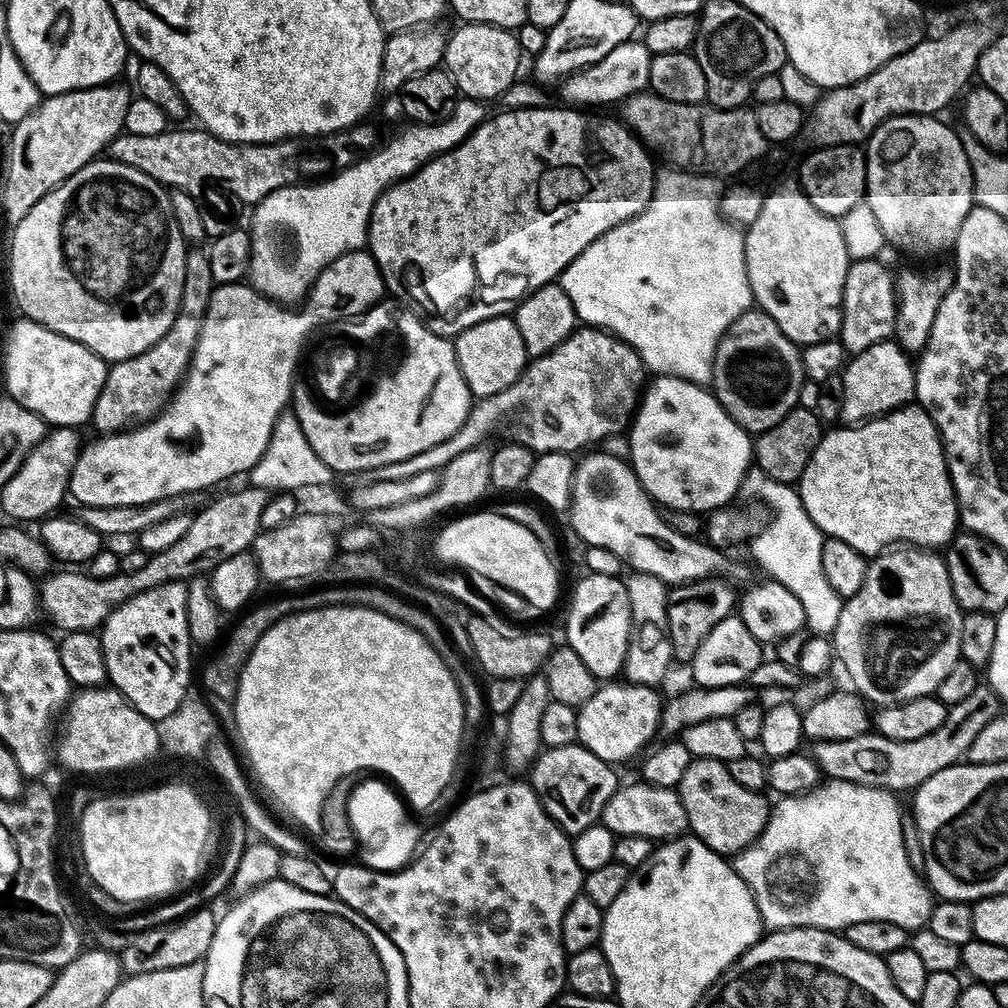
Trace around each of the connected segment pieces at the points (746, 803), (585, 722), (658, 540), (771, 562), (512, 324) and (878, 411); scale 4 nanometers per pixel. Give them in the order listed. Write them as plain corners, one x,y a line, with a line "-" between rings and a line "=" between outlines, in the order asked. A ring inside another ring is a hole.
693,759
682,774
678,789
682,806
686,806
686,818
691,835
697,836
710,850
725,858
752,845
762,834
768,821
770,800
764,792
746,790
734,778
730,778
727,763
718,760
=
601,683
594,698
578,709
578,743
613,766
620,766
631,756
639,757
653,743
652,735
657,735
660,727
662,699
656,692
646,684
=
592,450
584,455
576,460
570,517
572,516
573,530
585,540
583,543
587,547
610,550
610,554
618,554
621,562
632,572
654,574
654,578
669,586
688,584
692,580
705,580
708,576
723,577
728,574
724,572
730,571
732,564
724,557
727,555
721,549
703,539
678,534
668,525
661,509
648,495
648,491
641,486
640,479
637,478
636,471
628,460
614,458
614,454
603,450
=
752,466
740,484
740,492
761,500
756,502
770,513
764,527
750,541
757,566
764,571
765,577
786,586
786,590
790,590
790,594
802,602
804,622
809,633
831,637
838,626
838,614
842,614
844,600
834,590
834,586
826,582
826,574
822,570
822,546
826,537
810,514
806,514
806,506
802,506
799,491
793,485
778,482
760,468
=
511,315
486,318
469,328
461,327
459,331
454,336
456,357
462,378
466,378
466,386
472,391
473,397
493,396
506,390
530,363
522,334
518,334
518,326
=
895,339
883,340
874,346
866,346
866,350
855,353
845,363
842,369
842,410
840,420
845,425
863,424
866,420
872,420
876,416
885,416
896,408
902,408
905,404
913,403
916,394
916,370
914,360
905,352

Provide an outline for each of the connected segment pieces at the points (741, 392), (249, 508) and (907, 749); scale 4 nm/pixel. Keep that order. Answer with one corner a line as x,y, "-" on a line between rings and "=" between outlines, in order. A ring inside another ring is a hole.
759,310
744,312
724,331
721,336
714,362
712,363
711,391
716,400
749,434
759,434
770,430
777,422
782,422
791,408
800,403
800,391
805,382
804,358
801,349
782,330
778,330
778,322
770,318
770,314
=
243,487
237,492
228,492
209,504
207,501
192,516
190,530
186,530
186,534
182,534
174,546
151,553
146,566
142,566
142,570
134,570
134,574
121,571
110,578
94,578
84,570
60,570
64,572
53,571
45,575
38,584
43,615
49,616
53,626
61,628
61,633
91,632
99,629
108,615
130,598
163,584
203,577
216,569
218,562
226,562
226,558
234,558
234,554
249,551
256,536
262,531
260,519
262,510
266,510
270,494
261,488
=
981,686
962,702
951,705
946,714
946,722
942,722
938,730
933,730
923,738
913,738
910,742
894,742
894,738
886,738
878,731
869,730
858,734
858,738
815,741
811,745
810,755
829,780
884,788
893,794
908,791
911,793
922,782
926,782
926,778
934,778
938,770
946,770
951,764
961,763
967,757
970,742
974,742
986,722
1000,715
1001,711
1002,705
994,690

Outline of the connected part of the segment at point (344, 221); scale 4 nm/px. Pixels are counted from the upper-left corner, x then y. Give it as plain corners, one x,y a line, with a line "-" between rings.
457,99
450,118
437,124
407,126
408,128
402,129
397,136
390,137
385,148
377,147
334,176
329,176
319,182
305,182
274,190
274,194
270,194
262,203
255,205
253,211
256,213
252,216
252,228
250,227
251,256
246,275
253,289
267,296
269,300
285,306
292,306
303,301
306,296
304,288
315,282
324,267
334,262
339,256
345,256
348,252
361,251
367,245
368,223
374,210
374,202
378,202
380,195
396,181
413,176
426,162
460,145
483,120
488,119
490,115
488,108
489,105
482,100

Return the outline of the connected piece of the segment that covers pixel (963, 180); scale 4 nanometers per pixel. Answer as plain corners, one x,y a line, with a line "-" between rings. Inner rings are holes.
891,116
875,128
866,141
867,186
865,201
878,221
885,241
904,253
924,258
948,251
955,245
966,214
975,205
973,174
963,139
939,117

